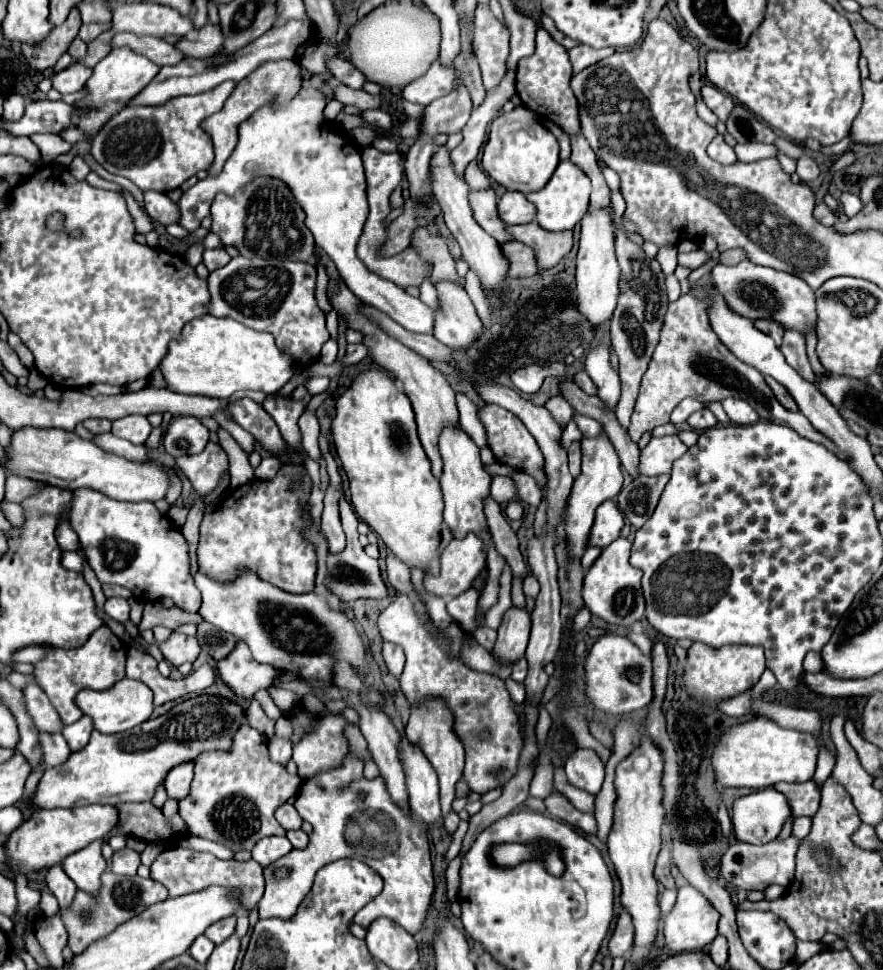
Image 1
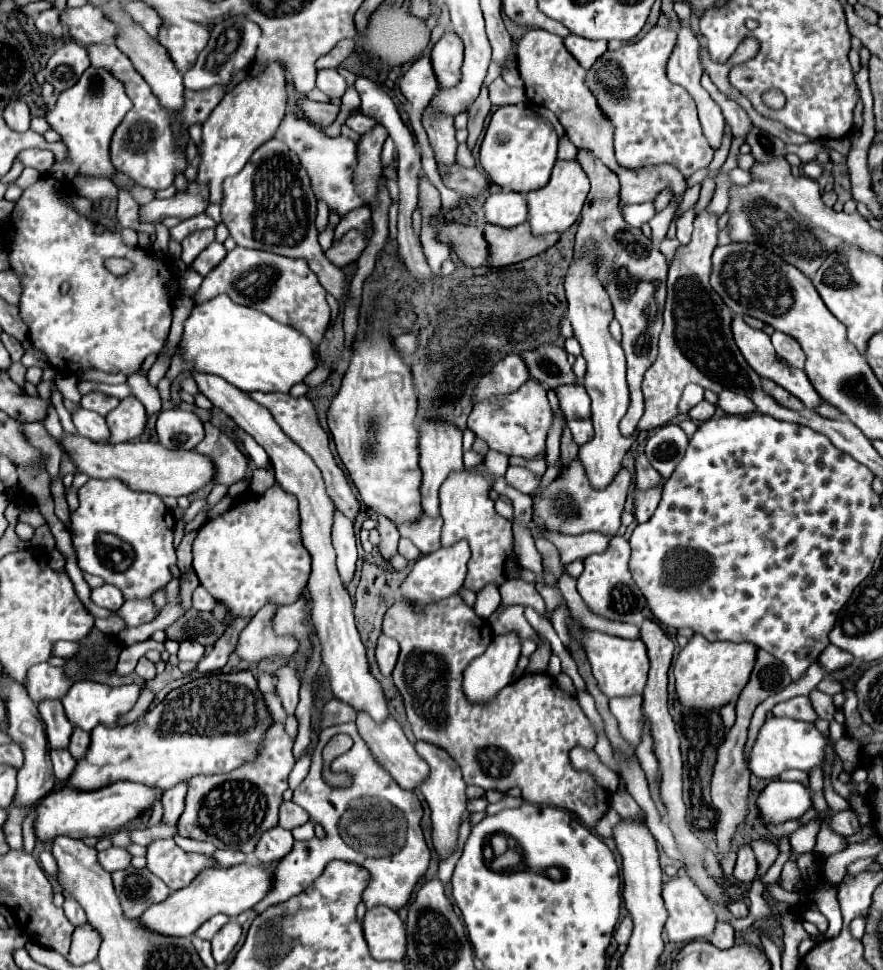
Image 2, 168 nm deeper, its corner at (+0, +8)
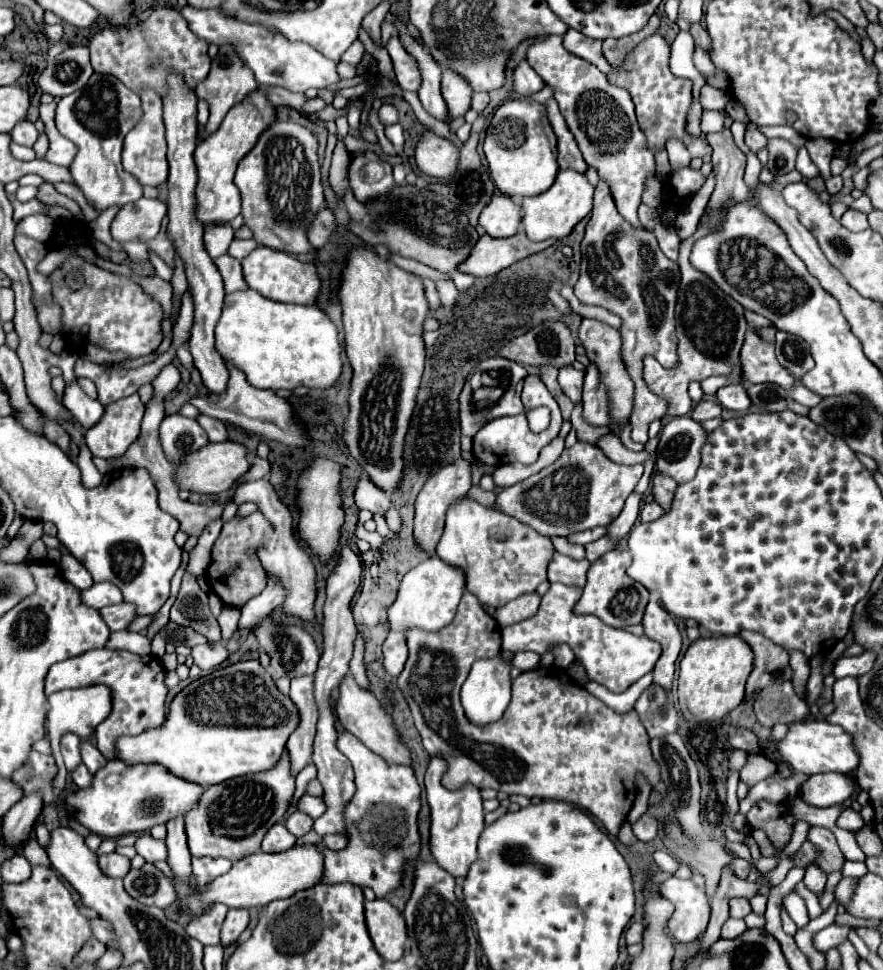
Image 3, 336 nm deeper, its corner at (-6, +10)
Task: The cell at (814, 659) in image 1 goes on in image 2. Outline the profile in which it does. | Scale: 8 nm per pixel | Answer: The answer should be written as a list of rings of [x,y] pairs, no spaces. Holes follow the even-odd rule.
[[[829,644],[829,646],[823,650],[821,658],[819,658],[821,666],[825,668],[825,672],[837,672],[837,670],[843,670],[843,668],[851,666],[853,660],[855,660],[853,654],[845,652],[845,650],[839,650],[839,648],[833,646],[833,644]]]

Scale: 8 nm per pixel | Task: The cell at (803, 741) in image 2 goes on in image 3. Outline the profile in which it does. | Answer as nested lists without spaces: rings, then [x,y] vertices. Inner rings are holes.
[[[825,720],[811,722],[791,722],[787,736],[775,744],[775,752],[781,760],[785,760],[795,772],[803,774],[821,774],[821,772],[849,772],[857,768],[857,754],[851,744],[851,736],[843,732],[843,728],[835,724],[827,724]]]

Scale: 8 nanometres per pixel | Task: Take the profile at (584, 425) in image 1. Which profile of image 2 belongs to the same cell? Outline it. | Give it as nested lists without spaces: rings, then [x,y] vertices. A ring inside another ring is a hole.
[[[581,382],[557,386],[557,388],[553,388],[553,392],[557,394],[559,406],[567,420],[591,418],[591,400],[589,400],[589,394],[585,392],[585,386]]]

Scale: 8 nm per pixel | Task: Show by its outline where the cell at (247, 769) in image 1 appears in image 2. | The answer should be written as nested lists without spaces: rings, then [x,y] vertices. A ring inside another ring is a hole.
[[[273,724],[265,734],[257,762],[239,766],[229,774],[191,778],[177,834],[211,842],[219,850],[239,850],[251,854],[261,834],[279,822],[279,806],[283,802],[283,792],[287,790],[287,776],[295,764],[291,748],[293,740],[285,732],[283,724]]]

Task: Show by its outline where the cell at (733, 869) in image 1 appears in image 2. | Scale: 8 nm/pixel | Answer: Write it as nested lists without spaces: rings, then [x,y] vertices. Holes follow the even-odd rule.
[[[743,846],[737,852],[733,876],[737,878],[737,882],[743,882],[743,884],[751,884],[751,880],[757,876],[757,860],[755,860],[751,846]]]

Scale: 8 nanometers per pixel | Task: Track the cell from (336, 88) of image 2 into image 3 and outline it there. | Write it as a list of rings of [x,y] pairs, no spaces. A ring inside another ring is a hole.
[[[189,4],[181,8],[183,18],[189,22],[191,30],[207,40],[209,44],[233,44],[239,56],[249,62],[255,80],[259,86],[281,86],[291,92],[305,92],[309,88],[329,88],[341,80],[337,74],[337,64],[333,60],[327,60],[323,54],[313,50],[311,46],[303,42],[287,42],[281,34],[259,26],[259,24],[245,24],[237,22],[233,18],[223,16],[219,10],[197,10]]]

